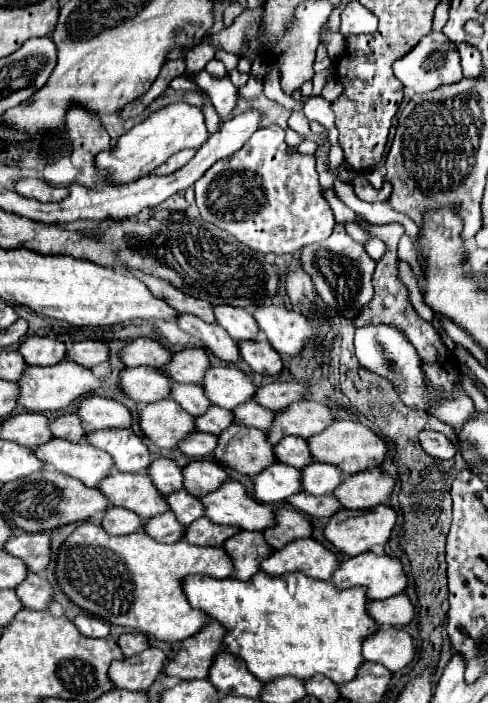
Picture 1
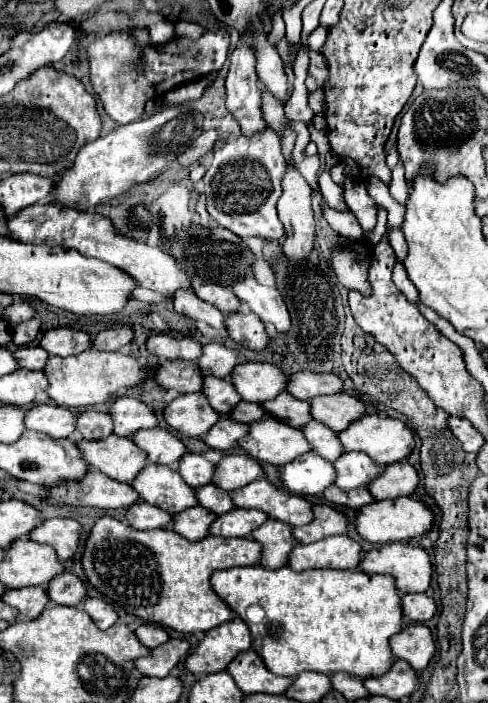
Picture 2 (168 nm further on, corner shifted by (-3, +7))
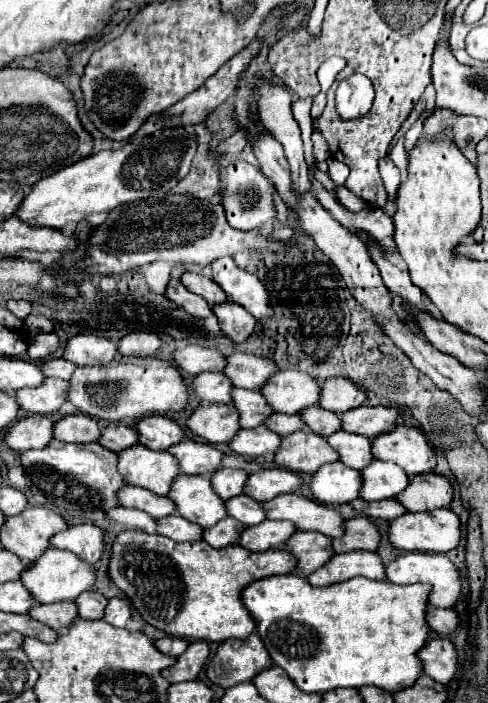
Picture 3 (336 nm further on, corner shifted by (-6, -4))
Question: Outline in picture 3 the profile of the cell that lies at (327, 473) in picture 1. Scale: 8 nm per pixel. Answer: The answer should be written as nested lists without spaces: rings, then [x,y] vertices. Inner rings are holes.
[[[373,461],[363,469],[363,489],[361,499],[377,501],[377,499],[393,499],[409,485],[409,475],[387,461]]]

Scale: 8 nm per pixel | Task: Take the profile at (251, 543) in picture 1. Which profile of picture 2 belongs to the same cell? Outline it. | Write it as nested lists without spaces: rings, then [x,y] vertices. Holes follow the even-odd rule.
[[[268,518],[266,524],[258,526],[250,538],[254,538],[262,546],[262,556],[260,556],[260,566],[276,570],[280,566],[286,566],[288,552],[296,546],[292,534],[292,526]]]

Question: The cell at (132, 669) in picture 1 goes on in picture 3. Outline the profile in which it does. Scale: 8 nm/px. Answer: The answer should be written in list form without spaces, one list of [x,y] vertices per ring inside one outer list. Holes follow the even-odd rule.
[[[193,641],[187,647],[185,655],[181,655],[171,669],[163,671],[163,677],[169,679],[169,683],[193,681],[199,677],[201,669],[205,667],[207,657],[209,657],[209,645],[205,641]]]

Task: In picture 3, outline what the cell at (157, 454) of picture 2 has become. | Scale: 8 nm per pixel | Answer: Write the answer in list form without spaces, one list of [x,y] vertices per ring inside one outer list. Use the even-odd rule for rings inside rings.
[[[185,439],[169,449],[171,455],[175,455],[181,463],[181,471],[189,475],[213,475],[217,469],[221,469],[221,461],[225,457],[223,451],[201,443],[193,439]]]

